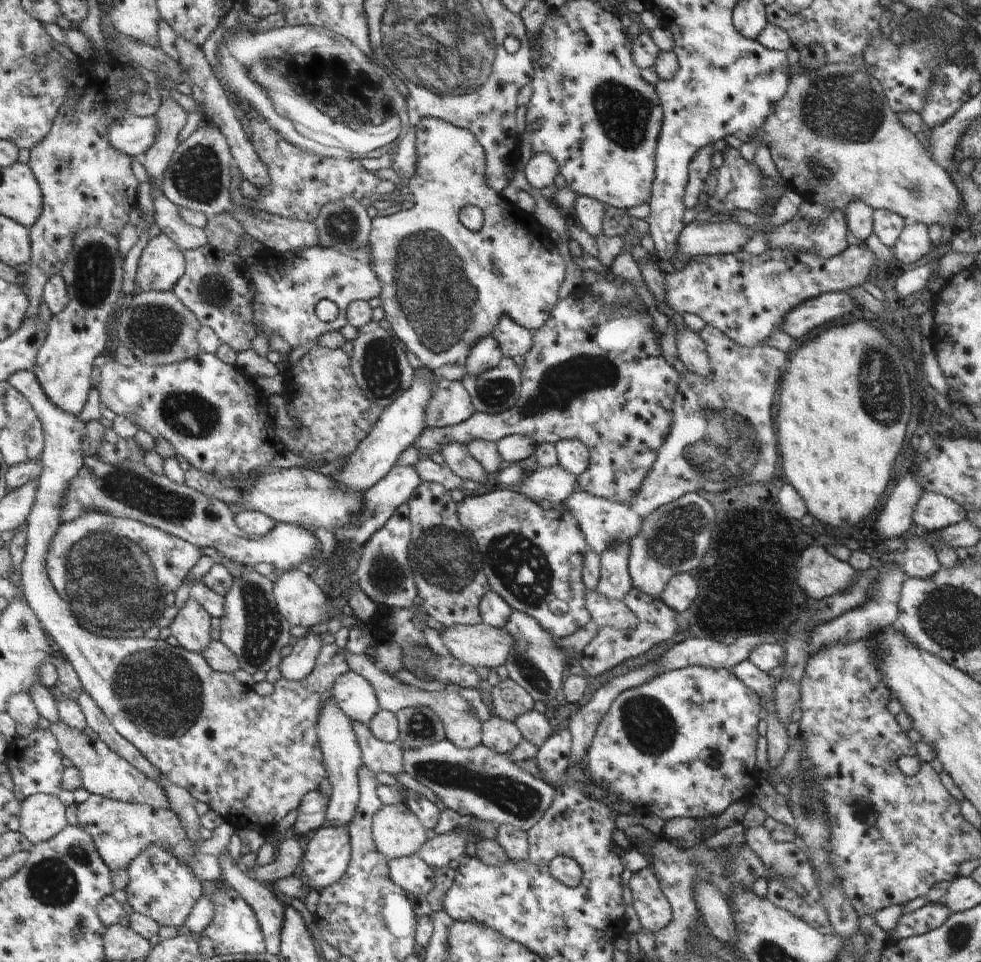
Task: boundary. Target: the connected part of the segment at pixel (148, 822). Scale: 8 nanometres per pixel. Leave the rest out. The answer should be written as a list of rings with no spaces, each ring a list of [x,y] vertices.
[[[89,796],[83,804],[79,804],[79,826],[91,832],[95,838],[95,844],[109,866],[109,870],[115,868],[127,868],[129,862],[133,862],[141,852],[151,848],[153,844],[171,850],[177,854],[183,862],[191,864],[193,872],[197,878],[201,878],[203,884],[215,884],[223,882],[223,868],[221,868],[221,856],[229,856],[229,844],[231,844],[231,834],[237,832],[231,822],[223,822],[217,830],[213,830],[213,838],[205,840],[201,846],[201,858],[197,858],[193,850],[193,842],[189,840],[177,812],[173,810],[159,810],[153,806],[143,806],[143,804],[127,804],[119,800],[111,800],[105,796]]]

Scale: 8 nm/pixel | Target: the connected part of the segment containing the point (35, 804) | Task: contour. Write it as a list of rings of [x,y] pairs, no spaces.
[[[35,794],[23,802],[21,832],[37,846],[69,828],[69,806],[53,794]]]

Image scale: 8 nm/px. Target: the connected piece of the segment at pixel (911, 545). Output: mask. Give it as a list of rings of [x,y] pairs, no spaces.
[[[913,536],[905,540],[897,556],[897,564],[907,574],[907,578],[919,578],[919,580],[933,576],[941,568],[935,548],[925,544],[923,536]]]

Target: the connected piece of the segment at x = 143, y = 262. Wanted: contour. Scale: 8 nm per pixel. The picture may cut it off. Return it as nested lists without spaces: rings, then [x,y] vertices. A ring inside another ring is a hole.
[[[161,232],[143,250],[135,282],[143,292],[173,292],[185,274],[187,258],[183,248]]]

